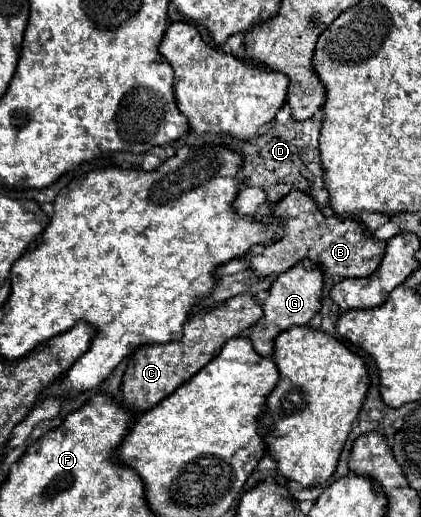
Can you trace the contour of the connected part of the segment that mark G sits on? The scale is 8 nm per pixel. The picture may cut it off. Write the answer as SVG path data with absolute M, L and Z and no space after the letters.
M311 259L299 261L295 267L281 273L273 281L269 289L269 297L263 303L265 317L259 319L247 333L255 351L263 357L271 357L277 335L293 325L307 325L311 317L321 309L321 299L323 299L323 271Z

